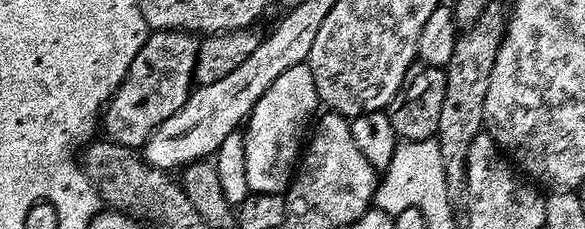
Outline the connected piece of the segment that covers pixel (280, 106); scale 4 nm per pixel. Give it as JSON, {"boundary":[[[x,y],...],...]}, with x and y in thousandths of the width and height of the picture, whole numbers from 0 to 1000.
{"boundary":[[[525,275],[496,288],[496,306],[475,323],[475,341],[448,410],[448,428],[441,428],[414,559],[421,664],[421,795],[429,834],[455,847],[491,843],[516,664],[523,563],[542,502],[540,472],[544,476],[545,454],[537,323],[528,306]]]}

